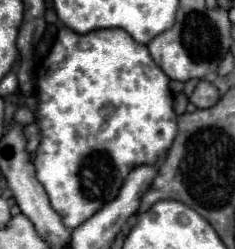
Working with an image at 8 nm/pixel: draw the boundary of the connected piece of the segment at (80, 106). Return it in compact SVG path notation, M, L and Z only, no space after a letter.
M60 28L58 30L58 36L56 36L56 42L48 54L48 58L44 60L44 68L40 68L38 72L38 120L40 120L40 132L42 132L42 142L38 146L38 152L36 152L36 160L34 160L34 166L36 166L36 178L38 182L44 186L48 198L50 198L50 204L52 208L60 214L62 218L62 224L68 228L68 230L74 230L78 228L84 220L88 220L96 210L100 210L100 206L104 206L104 202L110 202L124 178L128 176L128 172L140 164L154 164L158 162L160 156L164 156L164 152L172 146L174 142L174 136L176 136L176 112L174 112L174 96L168 88L170 84L170 78L160 70L160 66L156 66L154 62L154 68L152 68L152 58L148 54L148 48L144 44L136 44L134 38L122 30L122 28L104 28L104 30L92 30L88 34L78 34L70 28Z

